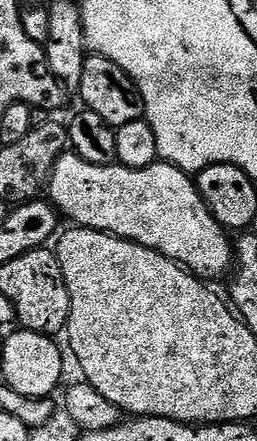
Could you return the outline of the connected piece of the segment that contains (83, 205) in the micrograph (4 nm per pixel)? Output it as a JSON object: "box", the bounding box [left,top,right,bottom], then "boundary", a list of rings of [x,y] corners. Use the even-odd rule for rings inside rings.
{"box":[47,151,235,283],"boundary":[[[66,151],[49,176],[47,200],[64,220],[66,217],[74,226],[109,233],[112,237],[121,237],[124,241],[147,247],[171,259],[181,268],[188,269],[193,276],[200,277],[206,283],[213,283],[216,277],[223,276],[225,272],[226,276],[234,264],[235,245],[230,234],[218,223],[215,215],[211,215],[207,203],[203,203],[196,180],[174,165],[154,163],[142,169],[128,169],[120,163],[96,165],[87,163],[87,159],[79,159],[77,153]]]}

